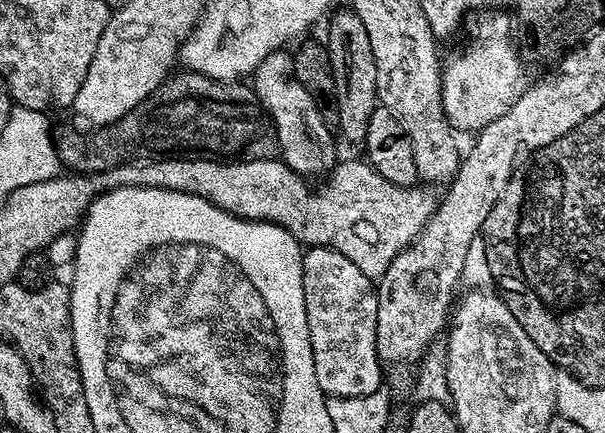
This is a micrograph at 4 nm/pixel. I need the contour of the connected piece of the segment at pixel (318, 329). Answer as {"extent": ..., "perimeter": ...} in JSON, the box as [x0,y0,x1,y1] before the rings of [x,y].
{"extent":[299,246,383,398],"perimeter":[[[310,246],[304,251],[301,258],[301,268],[299,267],[299,281],[303,284],[303,300],[305,301],[305,311],[307,312],[307,328],[311,332],[311,352],[315,356],[315,380],[319,380],[319,388],[323,393],[331,398],[354,398],[355,396],[367,396],[376,394],[383,386],[383,367],[377,358],[377,317],[379,316],[379,304],[377,303],[377,287],[374,279],[369,278],[343,252],[333,250],[329,246]]]}

